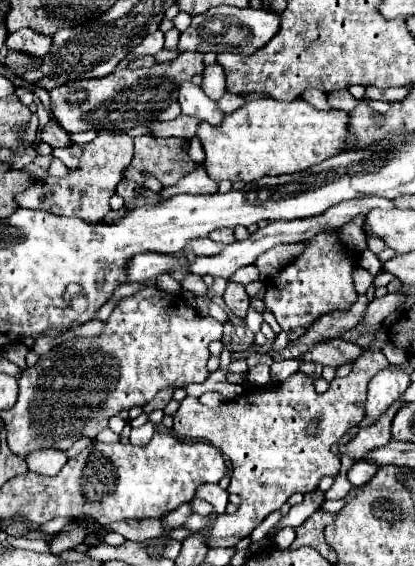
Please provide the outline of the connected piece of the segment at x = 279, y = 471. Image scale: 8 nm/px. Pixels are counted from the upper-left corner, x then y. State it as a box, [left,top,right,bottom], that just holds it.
[173,352,389,548]

